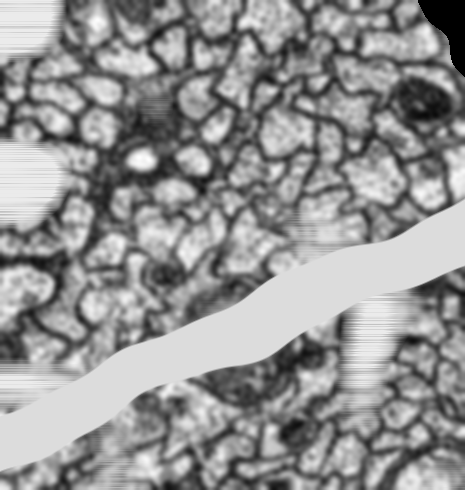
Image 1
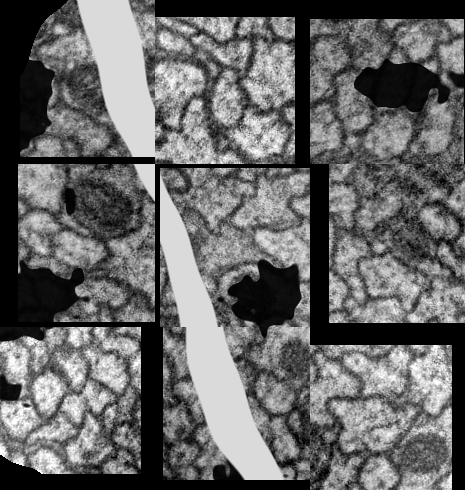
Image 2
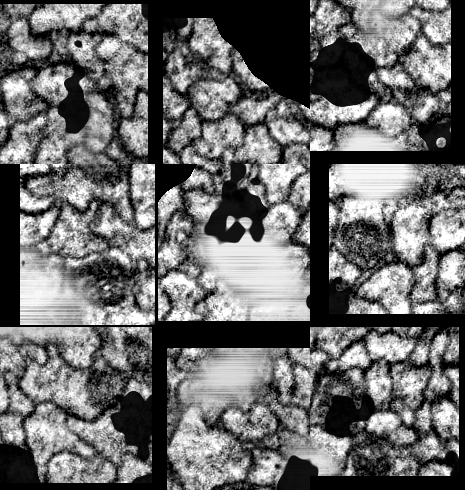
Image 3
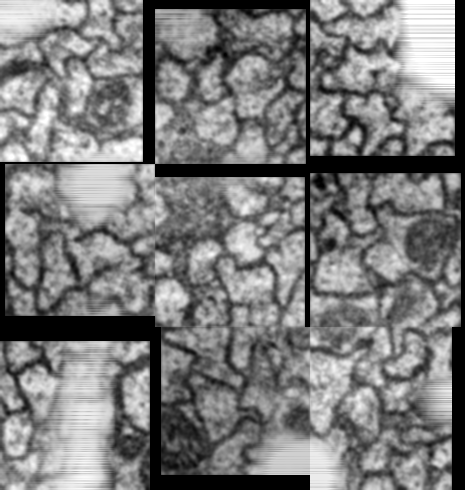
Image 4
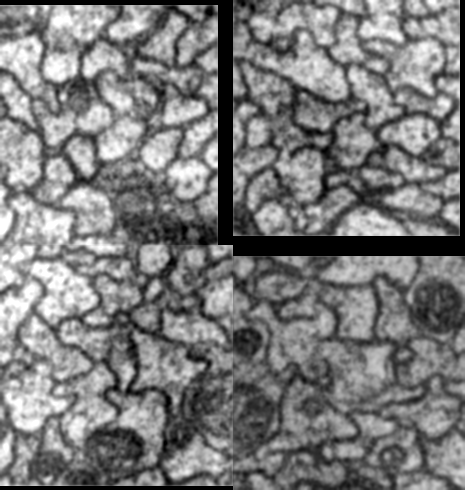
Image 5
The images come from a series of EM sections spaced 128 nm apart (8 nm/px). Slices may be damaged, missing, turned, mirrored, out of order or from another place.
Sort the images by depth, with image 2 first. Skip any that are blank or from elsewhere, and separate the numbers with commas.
2, 3, 4, 1, 5

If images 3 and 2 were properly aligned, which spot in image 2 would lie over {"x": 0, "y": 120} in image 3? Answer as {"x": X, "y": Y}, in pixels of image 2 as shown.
{"x": 339, "y": 101}

